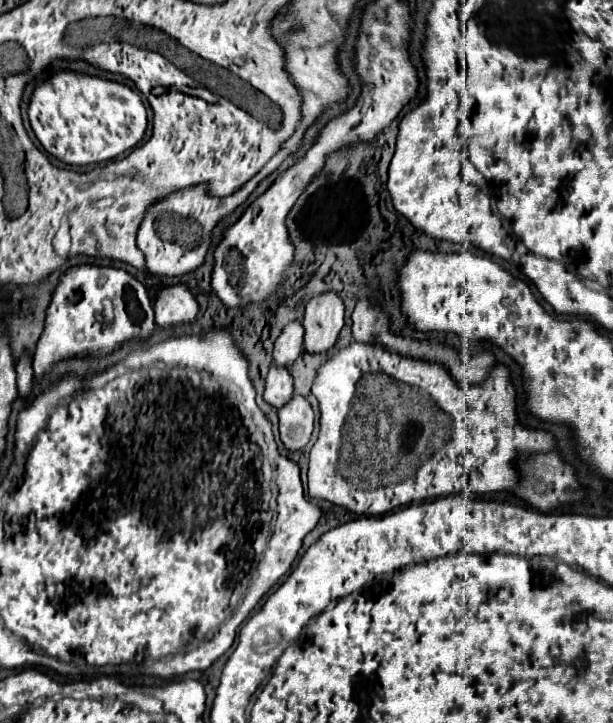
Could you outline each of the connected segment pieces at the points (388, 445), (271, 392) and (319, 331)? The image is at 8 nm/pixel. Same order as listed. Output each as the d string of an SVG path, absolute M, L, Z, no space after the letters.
M352 342L348 348L338 350L318 370L314 386L312 386L312 394L320 402L320 432L318 432L316 444L314 444L312 452L310 452L310 468L308 468L308 492L310 492L310 498L328 500L328 502L332 502L336 506L342 506L342 508L346 508L350 512L356 512L356 514L380 516L380 514L392 512L394 508L408 506L412 502L422 502L426 498L450 496L450 494L456 494L456 492L458 494L468 494L468 492L488 494L488 492L500 492L500 490L514 488L518 484L518 478L520 478L516 468L514 468L516 456L520 452L548 452L548 450L552 450L556 446L554 438L548 432L522 428L522 424L518 422L516 392L514 392L514 388L510 384L506 366L496 366L482 386L460 388L458 382L454 382L440 364L434 366L434 364L428 364L428 362L414 360L414 358L402 358L402 356L398 356L394 352L388 352L386 348L380 348L380 346Z
M270 366L270 372L266 376L266 390L264 390L264 400L272 408L280 408L292 400L294 386L292 386L292 376L286 368L274 368Z
M334 292L320 294L306 302L304 348L308 354L324 354L336 342L344 326L344 304Z

